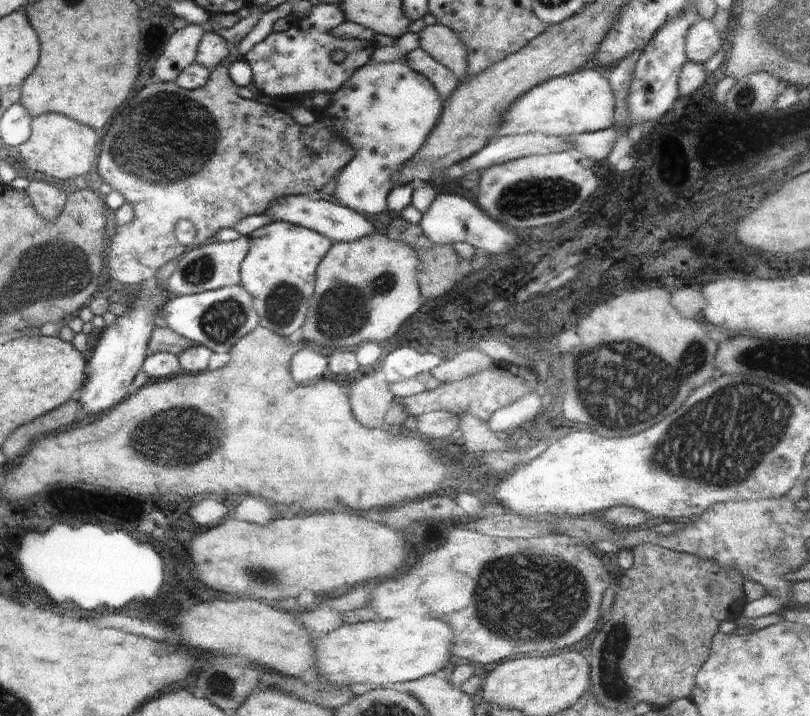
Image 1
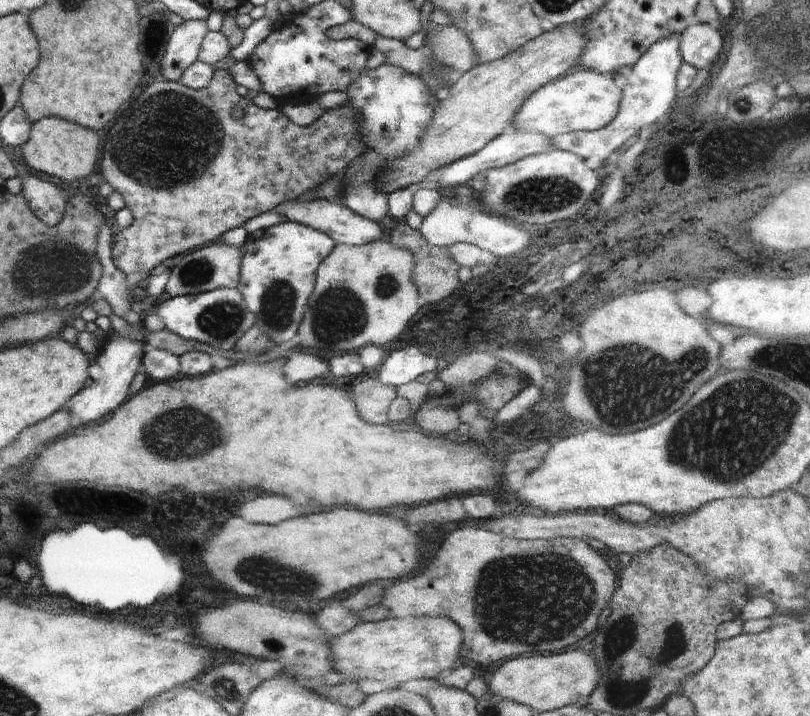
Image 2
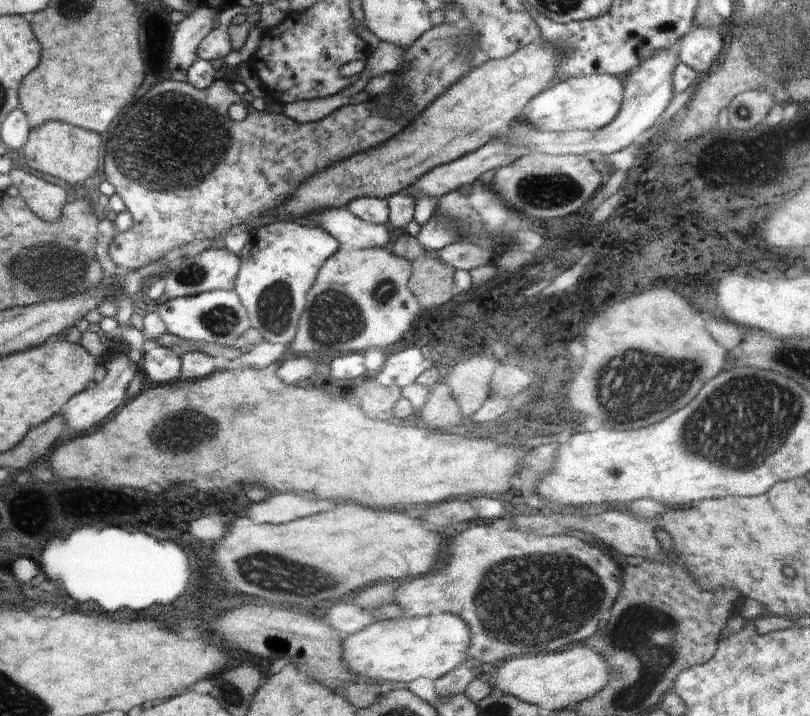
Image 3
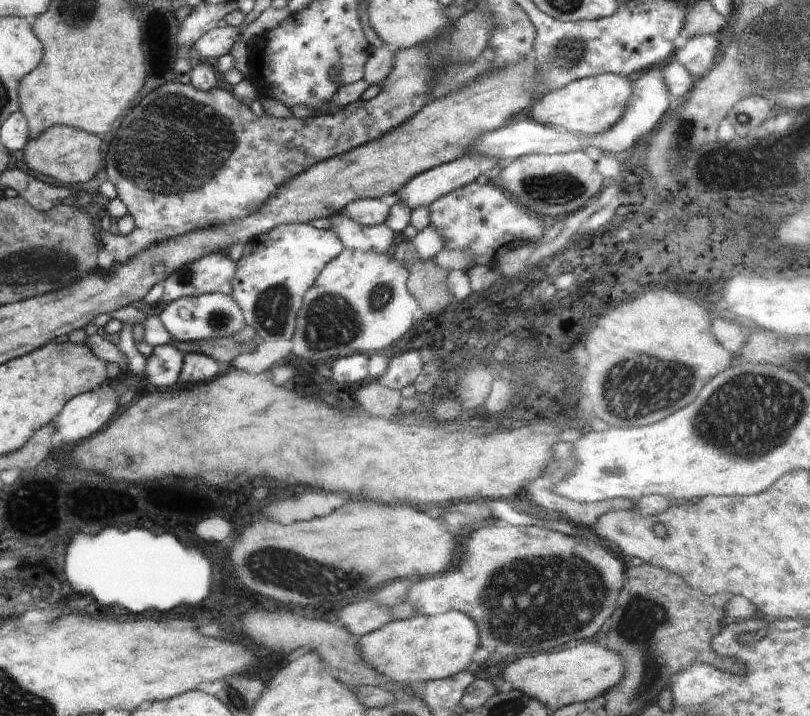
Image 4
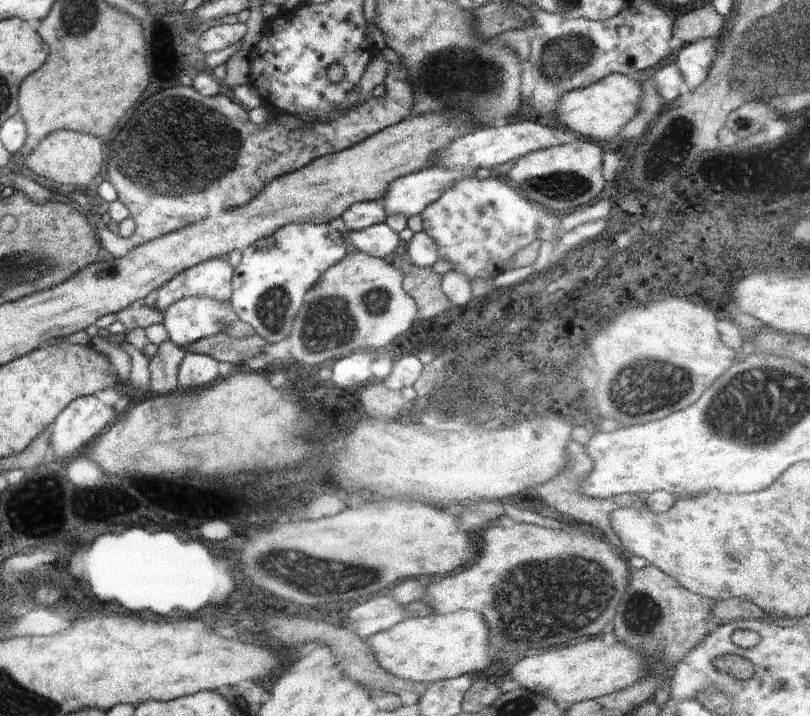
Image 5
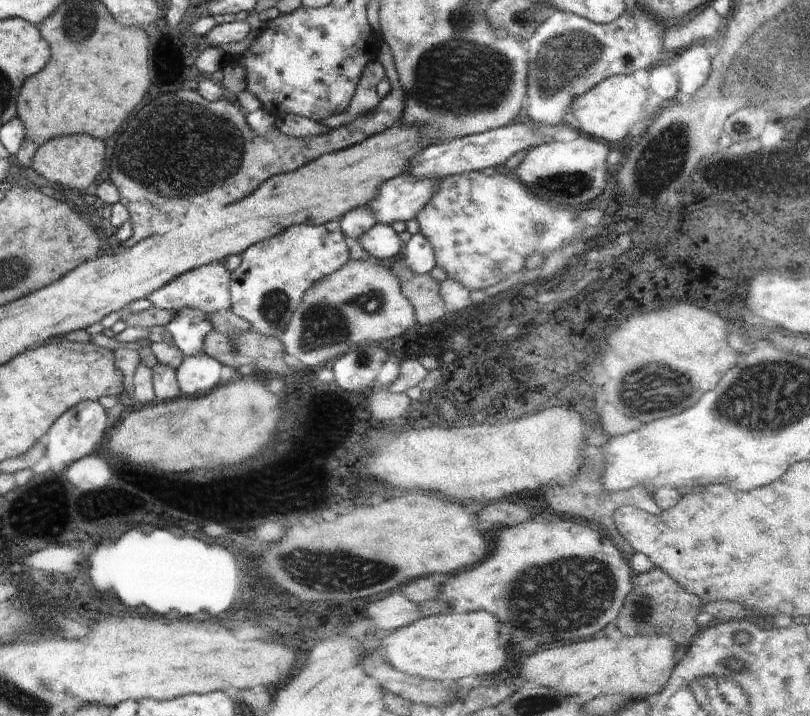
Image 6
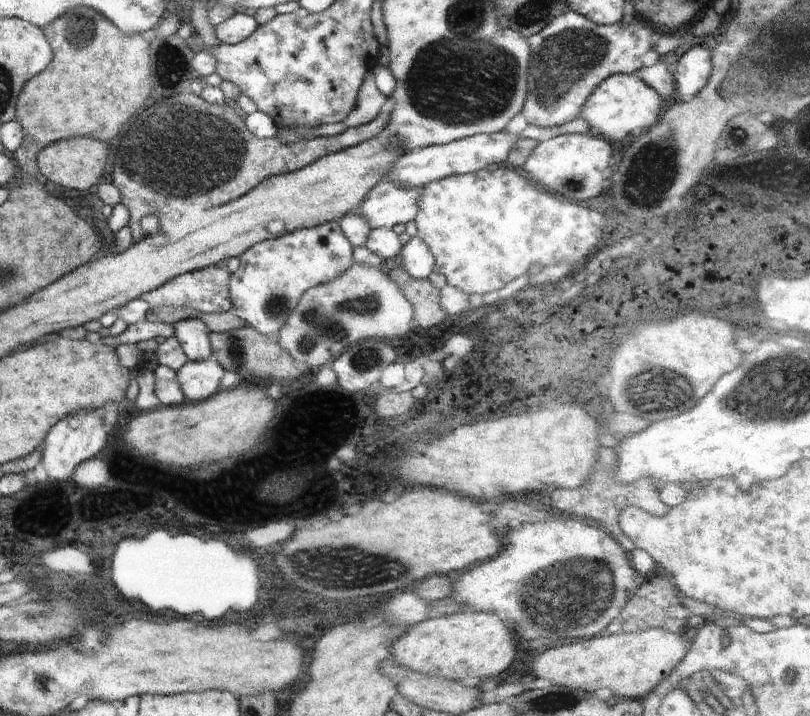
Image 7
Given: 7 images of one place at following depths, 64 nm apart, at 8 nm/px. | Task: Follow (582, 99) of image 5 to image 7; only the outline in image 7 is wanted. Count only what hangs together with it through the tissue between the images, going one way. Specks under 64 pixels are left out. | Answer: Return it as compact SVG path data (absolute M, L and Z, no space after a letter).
M613 74L605 81L602 81L594 92L584 101L580 109L578 118L583 118L594 131L599 132L606 140L610 142L620 142L628 134L638 134L647 131L660 118L660 104L663 99L661 96L643 80L635 74Z

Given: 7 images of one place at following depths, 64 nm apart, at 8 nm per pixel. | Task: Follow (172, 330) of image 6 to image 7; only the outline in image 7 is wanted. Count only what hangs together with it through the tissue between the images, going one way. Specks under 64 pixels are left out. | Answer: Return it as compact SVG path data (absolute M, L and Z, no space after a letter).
M188 318L188 320L174 324L174 332L176 339L190 362L214 358L209 330L198 318Z

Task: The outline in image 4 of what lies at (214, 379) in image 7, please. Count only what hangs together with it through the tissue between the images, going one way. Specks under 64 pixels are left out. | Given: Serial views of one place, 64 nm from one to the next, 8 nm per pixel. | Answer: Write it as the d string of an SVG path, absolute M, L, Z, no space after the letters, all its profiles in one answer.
M188 353L183 356L179 384L205 383L220 374L220 363L215 358L202 353Z

